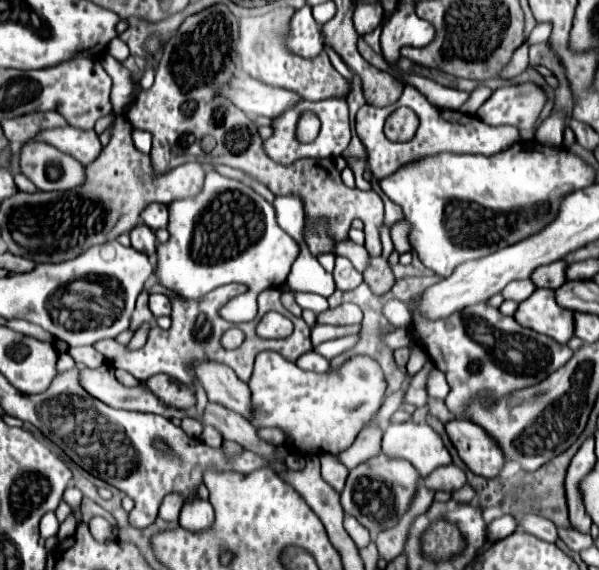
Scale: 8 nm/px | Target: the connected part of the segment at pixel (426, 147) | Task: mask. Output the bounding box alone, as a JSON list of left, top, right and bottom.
[356,86,520,180]

